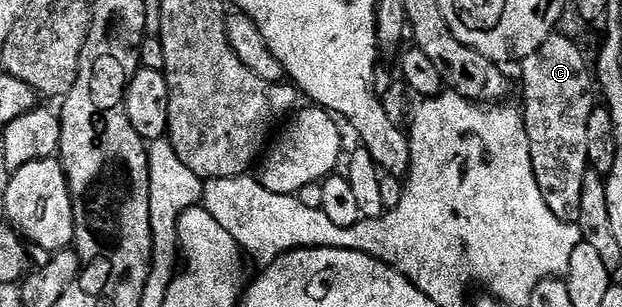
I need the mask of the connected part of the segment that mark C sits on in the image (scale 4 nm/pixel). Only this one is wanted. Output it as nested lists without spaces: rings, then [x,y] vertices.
[[[553,33],[530,57],[522,60],[519,68],[524,78],[524,103],[522,114],[526,137],[530,141],[530,161],[538,189],[542,189],[542,201],[550,208],[550,213],[563,223],[579,224],[582,213],[582,181],[589,168],[586,149],[586,128],[589,127],[590,113],[598,106],[598,95],[594,90],[594,71],[584,60],[580,47],[572,39],[561,33]]]

